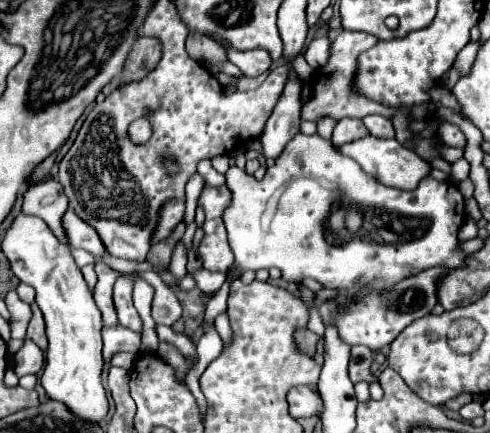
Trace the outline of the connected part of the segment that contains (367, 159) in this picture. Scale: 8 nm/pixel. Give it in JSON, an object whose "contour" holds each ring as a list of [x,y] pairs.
{"contour":[[[367,135],[363,139],[357,139],[357,141],[343,145],[341,153],[351,157],[353,161],[357,161],[367,175],[377,177],[383,185],[397,187],[403,191],[413,191],[419,185],[419,181],[431,173],[431,163],[421,159],[415,151],[403,147],[397,139],[379,139],[379,137]]]}

